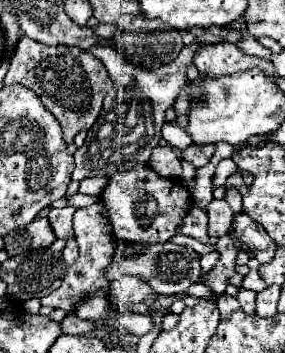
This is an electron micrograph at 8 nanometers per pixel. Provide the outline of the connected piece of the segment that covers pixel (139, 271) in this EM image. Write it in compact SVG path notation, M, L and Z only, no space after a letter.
M153 243L145 249L143 255L135 257L135 259L123 259L119 263L111 263L109 269L105 271L105 277L109 281L115 281L123 275L135 275L139 279L143 279L145 283L149 283L157 293L165 293L165 295L181 295L191 283L197 281L197 263L199 263L199 253L195 253L193 249L187 247L175 247L171 243Z

